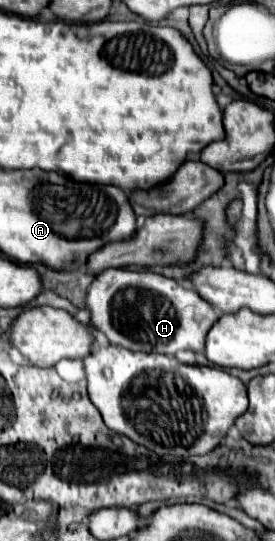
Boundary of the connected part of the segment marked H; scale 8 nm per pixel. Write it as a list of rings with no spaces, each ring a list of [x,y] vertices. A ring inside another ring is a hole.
[[[110,268],[92,282],[86,306],[92,312],[92,324],[104,332],[110,344],[132,352],[156,352],[174,356],[178,350],[204,352],[206,332],[218,320],[214,308],[194,290],[182,288],[176,280],[150,270],[132,272]]]

